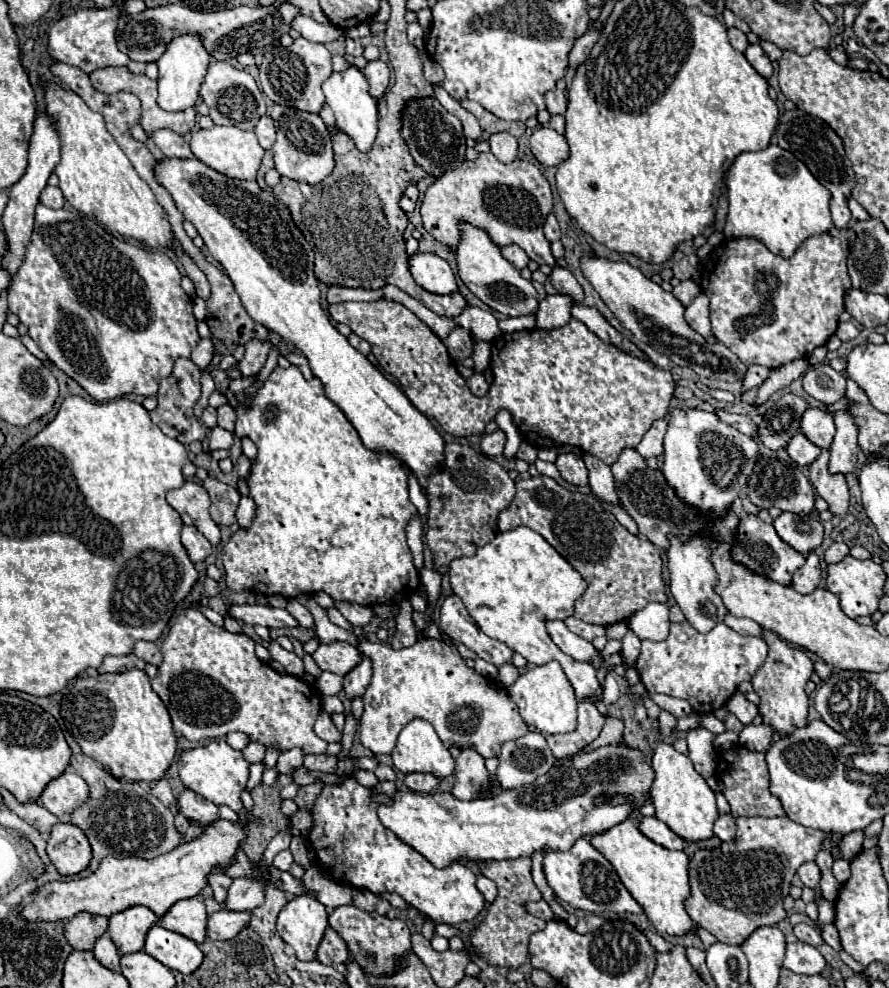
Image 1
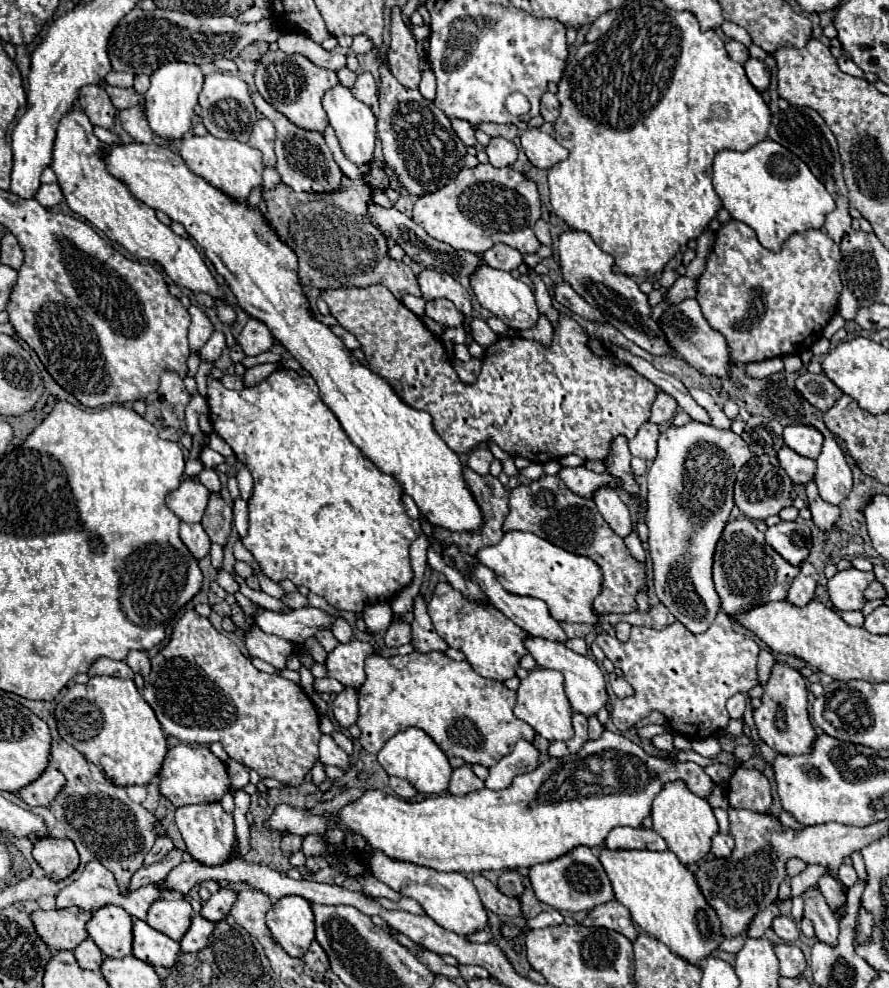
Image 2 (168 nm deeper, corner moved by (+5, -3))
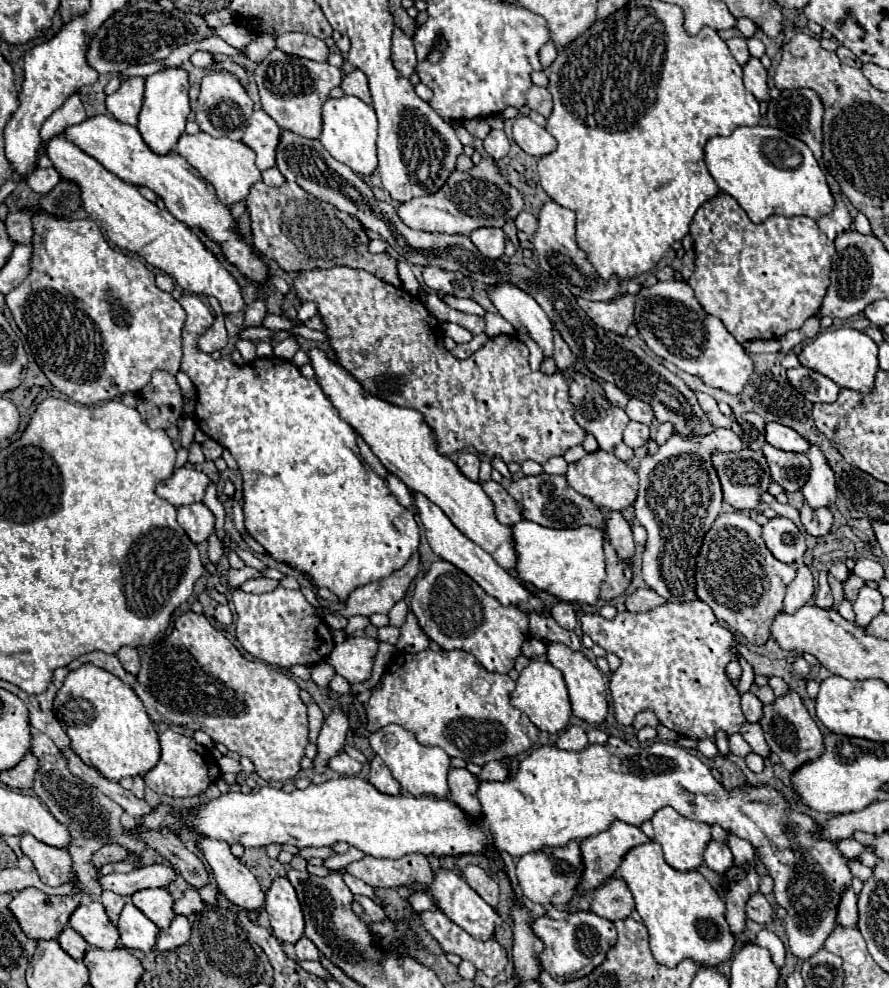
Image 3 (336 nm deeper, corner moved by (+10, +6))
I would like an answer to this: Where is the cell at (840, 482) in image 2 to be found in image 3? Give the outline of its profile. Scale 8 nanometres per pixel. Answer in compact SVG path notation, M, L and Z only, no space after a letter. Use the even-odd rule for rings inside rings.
M810 446L806 454L808 454L808 460L812 462L812 472L810 472L808 482L802 488L804 500L812 508L832 506L838 492L834 470L828 466L828 460L824 458L824 452L820 450L820 446Z

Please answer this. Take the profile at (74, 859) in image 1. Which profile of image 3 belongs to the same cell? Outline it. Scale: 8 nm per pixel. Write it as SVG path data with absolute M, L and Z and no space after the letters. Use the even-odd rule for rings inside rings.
M32 834L22 836L20 844L22 852L34 862L40 880L48 886L60 886L72 876L72 860L68 850L56 850L54 846L48 846L40 840L36 840Z

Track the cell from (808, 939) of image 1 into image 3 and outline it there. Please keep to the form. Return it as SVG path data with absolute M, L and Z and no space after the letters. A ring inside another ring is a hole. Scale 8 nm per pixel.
M754 894L746 904L746 916L758 924L768 924L774 920L774 910L762 894Z

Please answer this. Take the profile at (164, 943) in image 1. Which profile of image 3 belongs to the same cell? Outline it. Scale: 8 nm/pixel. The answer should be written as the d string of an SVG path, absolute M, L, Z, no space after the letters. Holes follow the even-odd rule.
M128 898L118 918L118 932L120 932L120 942L126 948L148 952L156 946L160 928L152 920L148 920Z

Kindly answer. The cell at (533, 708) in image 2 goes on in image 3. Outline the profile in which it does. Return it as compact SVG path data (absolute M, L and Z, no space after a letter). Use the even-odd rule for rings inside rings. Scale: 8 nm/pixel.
M532 660L518 676L516 680L516 690L512 692L510 704L516 706L518 710L522 710L538 730L556 734L562 732L572 716L570 710L570 700L568 700L568 692L566 692L566 684L562 678L562 672L556 670L550 662L546 660Z

